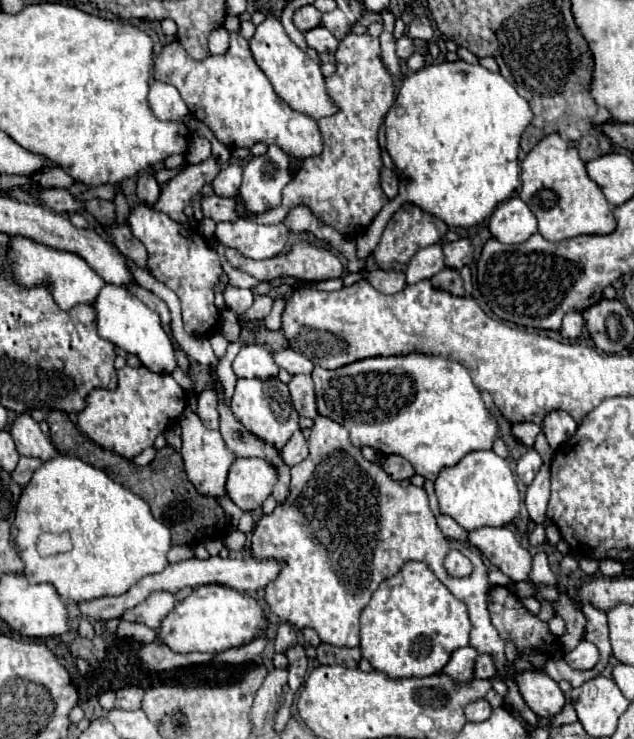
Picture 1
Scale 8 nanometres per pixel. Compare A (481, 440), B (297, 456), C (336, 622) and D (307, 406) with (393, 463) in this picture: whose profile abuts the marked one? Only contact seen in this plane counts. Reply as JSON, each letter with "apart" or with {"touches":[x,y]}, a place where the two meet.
{"A":{"touches":[403,457]},"B":"apart","C":{"touches":[389,476]},"D":"apart"}

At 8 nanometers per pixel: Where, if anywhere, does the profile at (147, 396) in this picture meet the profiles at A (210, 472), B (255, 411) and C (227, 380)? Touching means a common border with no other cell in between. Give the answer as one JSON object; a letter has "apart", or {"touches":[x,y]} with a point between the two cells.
{"A":{"touches":[180,415]},"B":"apart","C":"apart"}

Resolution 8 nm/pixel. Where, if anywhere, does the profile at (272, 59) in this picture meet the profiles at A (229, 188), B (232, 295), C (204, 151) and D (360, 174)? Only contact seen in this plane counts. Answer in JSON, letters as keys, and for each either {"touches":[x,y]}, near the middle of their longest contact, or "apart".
{"A":"apart","B":"apart","C":"apart","D":{"touches":[332,100]}}

